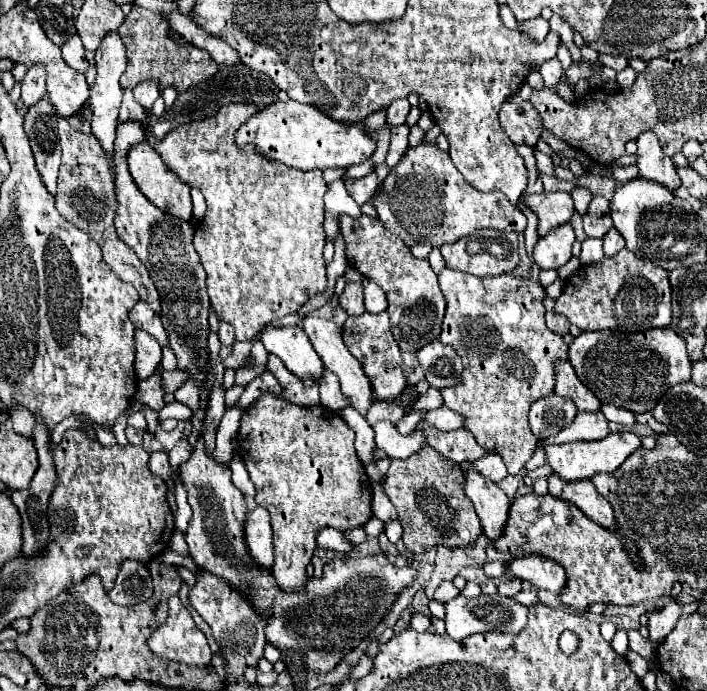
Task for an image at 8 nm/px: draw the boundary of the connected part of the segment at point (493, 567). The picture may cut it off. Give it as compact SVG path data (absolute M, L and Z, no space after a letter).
M487 562L483 564L483 570L489 578L501 578L507 576L507 562Z

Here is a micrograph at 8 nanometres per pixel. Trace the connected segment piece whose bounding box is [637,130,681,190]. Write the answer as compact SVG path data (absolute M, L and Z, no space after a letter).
M651 130L639 134L637 138L637 168L639 176L661 182L669 190L675 190L681 184L673 160L661 152L659 140Z

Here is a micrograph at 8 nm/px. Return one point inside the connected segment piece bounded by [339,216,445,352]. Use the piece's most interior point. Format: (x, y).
(416, 305)

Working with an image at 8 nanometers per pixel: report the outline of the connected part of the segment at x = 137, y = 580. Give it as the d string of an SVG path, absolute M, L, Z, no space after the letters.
M139 560L121 562L115 586L109 590L109 598L115 604L133 606L145 602L145 598L149 598L151 594L153 594L153 584L147 566Z

